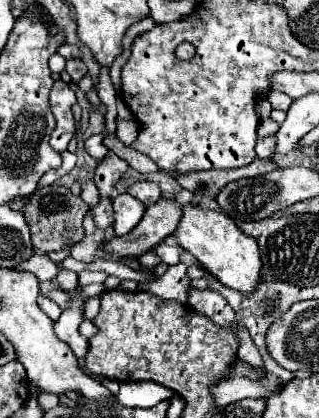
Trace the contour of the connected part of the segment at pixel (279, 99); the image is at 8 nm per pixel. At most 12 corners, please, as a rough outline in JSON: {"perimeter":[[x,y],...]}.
{"perimeter":[[270,92],[268,100],[276,110],[288,110],[292,100],[288,94]]}

